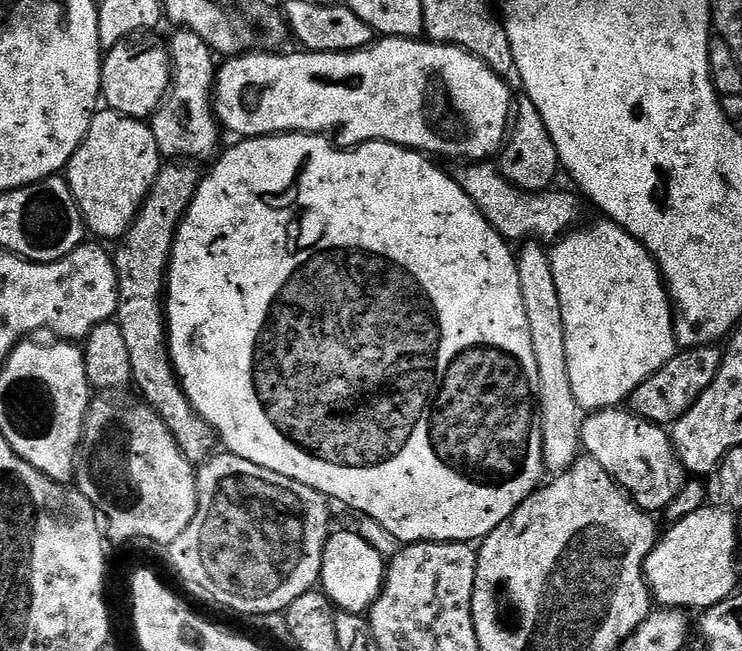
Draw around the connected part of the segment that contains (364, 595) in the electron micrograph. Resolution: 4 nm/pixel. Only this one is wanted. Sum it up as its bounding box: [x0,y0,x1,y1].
[320,530,385,613]

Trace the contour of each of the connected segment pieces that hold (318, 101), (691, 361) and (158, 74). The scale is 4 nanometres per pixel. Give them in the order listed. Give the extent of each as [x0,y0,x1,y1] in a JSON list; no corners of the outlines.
[[212,36,514,162],[630,344,725,426],[100,34,172,121]]

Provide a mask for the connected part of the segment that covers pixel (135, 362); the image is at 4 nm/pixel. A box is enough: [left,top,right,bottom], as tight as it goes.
[114,162,218,466]

